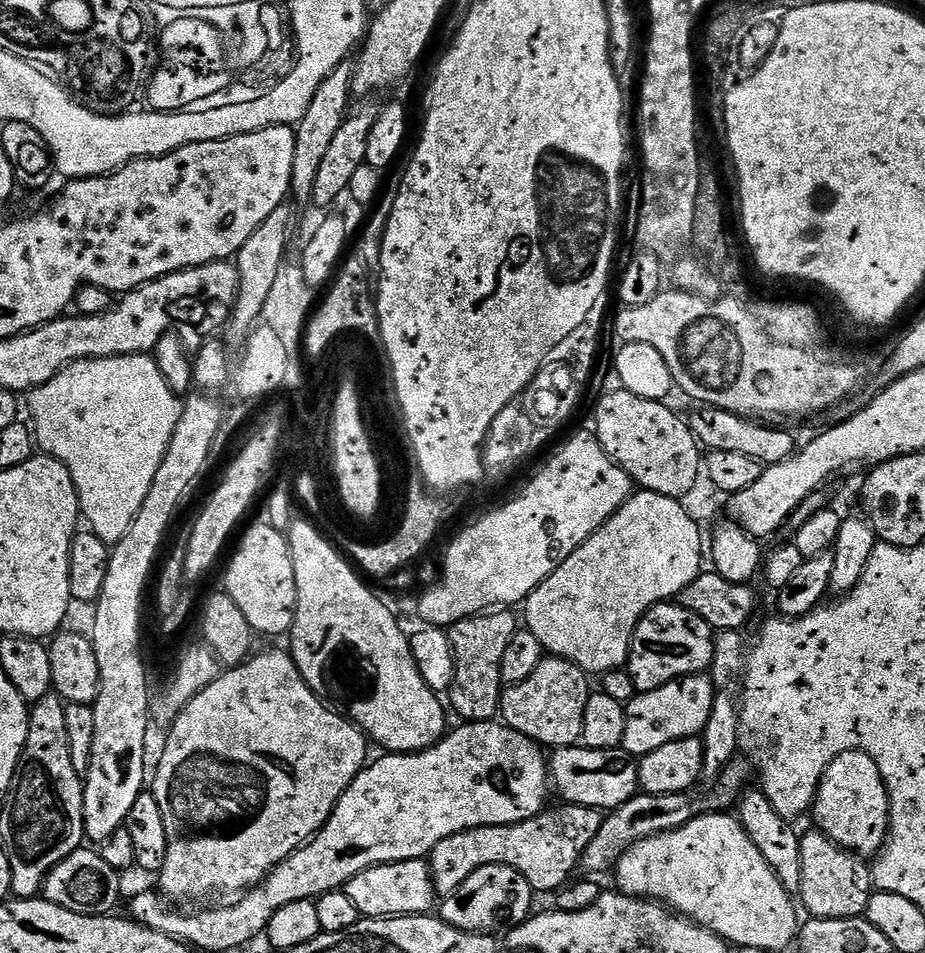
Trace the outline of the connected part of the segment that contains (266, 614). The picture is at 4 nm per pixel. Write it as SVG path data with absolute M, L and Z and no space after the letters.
M268 522L256 524L240 540L232 561L228 564L228 581L223 591L242 610L253 633L264 636L280 636L291 633L296 612L296 583L294 562L288 549L288 538Z

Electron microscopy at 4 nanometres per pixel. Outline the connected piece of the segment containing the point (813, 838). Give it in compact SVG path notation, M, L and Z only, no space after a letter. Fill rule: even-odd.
M811 830L800 838L802 882L799 903L812 918L854 918L868 911L873 894L872 869L856 853L839 848L825 832ZM804 903L804 904L803 904Z

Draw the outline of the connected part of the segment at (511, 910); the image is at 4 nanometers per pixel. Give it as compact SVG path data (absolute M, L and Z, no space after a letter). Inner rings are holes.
M495 864L482 866L454 890L454 894L443 897L438 904L439 919L463 932L482 932L496 934L513 924L521 924L533 915L532 896L534 890L530 882L518 870L510 866ZM440 908L440 912L439 912Z

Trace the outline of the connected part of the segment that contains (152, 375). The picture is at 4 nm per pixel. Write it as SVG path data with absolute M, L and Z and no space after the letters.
M148 354L110 356L67 364L58 375L50 378L50 382L33 388L26 396L26 412L32 415L30 424L39 451L53 456L70 470L80 511L86 524L88 520L87 527L110 546L122 539L126 530L130 530L130 522L134 522L138 510L142 510L142 502L146 502L146 494L150 494L162 458L166 458L174 426L178 426L183 409L181 397L170 388L155 359Z

